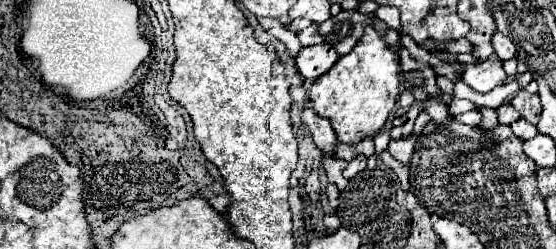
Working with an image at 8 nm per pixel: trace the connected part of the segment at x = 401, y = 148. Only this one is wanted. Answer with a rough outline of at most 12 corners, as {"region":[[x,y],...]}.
{"region":[[417,136],[391,140],[389,152],[407,164],[415,152]]}

